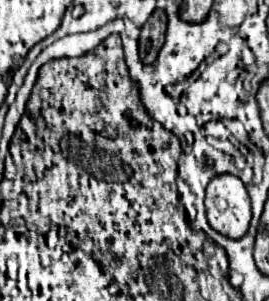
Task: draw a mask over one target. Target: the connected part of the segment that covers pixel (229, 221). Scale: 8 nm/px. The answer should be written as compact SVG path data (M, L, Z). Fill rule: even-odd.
M231 174L217 176L207 186L207 220L219 234L239 240L251 222L251 202L243 182Z

